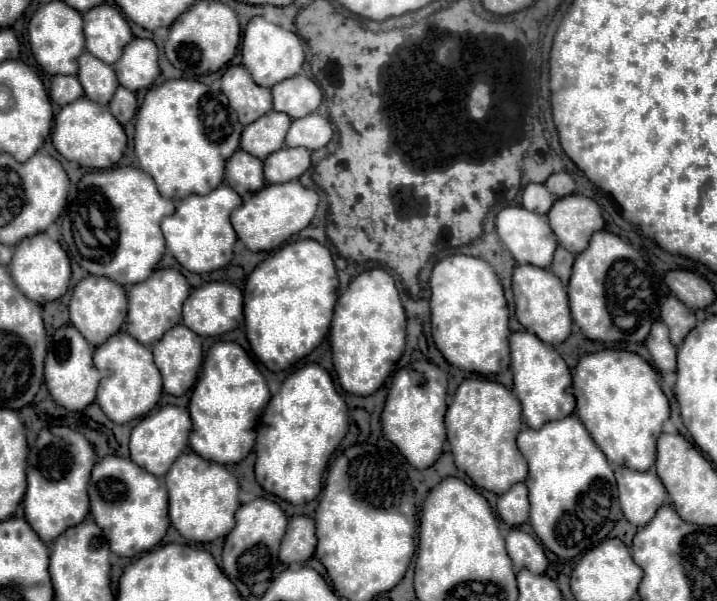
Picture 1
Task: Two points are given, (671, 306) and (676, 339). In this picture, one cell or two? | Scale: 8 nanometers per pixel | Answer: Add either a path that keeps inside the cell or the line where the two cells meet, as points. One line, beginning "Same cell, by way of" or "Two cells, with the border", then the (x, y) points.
Same cell, by way of (682, 322)

